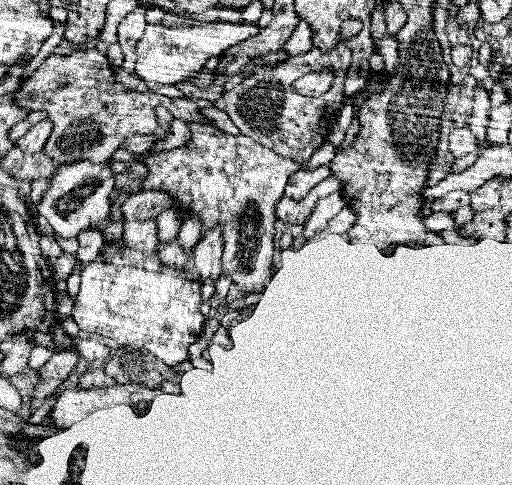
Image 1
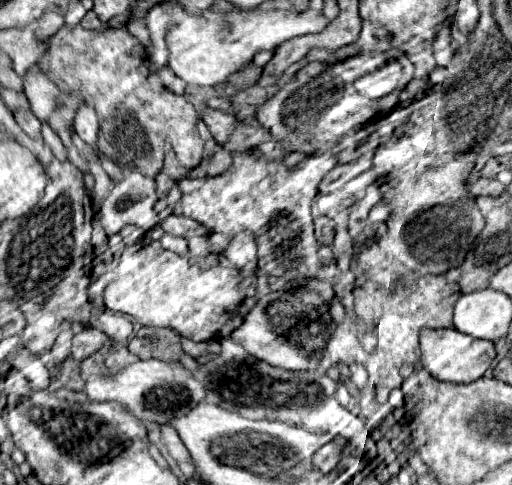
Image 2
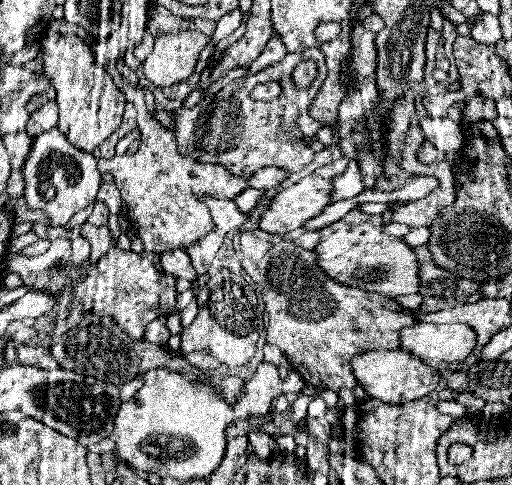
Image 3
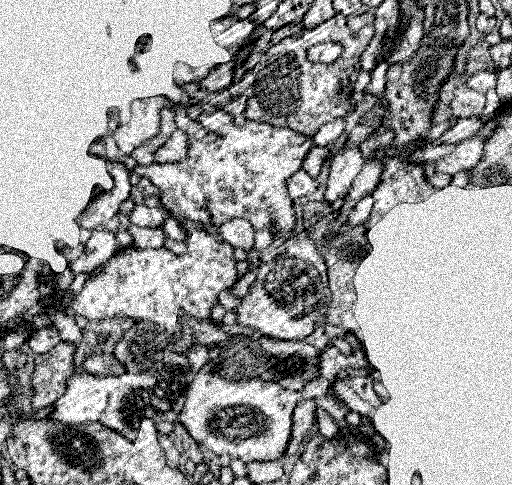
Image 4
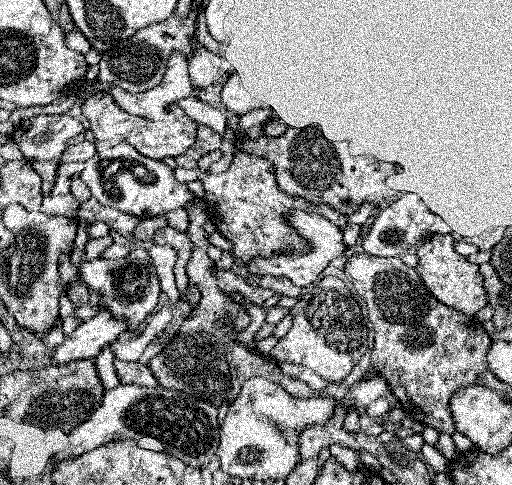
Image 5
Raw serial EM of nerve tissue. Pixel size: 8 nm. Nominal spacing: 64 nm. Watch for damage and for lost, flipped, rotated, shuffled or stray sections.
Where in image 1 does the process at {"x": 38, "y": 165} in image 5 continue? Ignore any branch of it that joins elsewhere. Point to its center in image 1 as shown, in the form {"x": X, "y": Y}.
{"x": 31, "y": 167}

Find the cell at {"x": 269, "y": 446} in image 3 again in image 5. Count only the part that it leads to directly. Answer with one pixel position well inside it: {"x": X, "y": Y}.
{"x": 350, "y": 459}

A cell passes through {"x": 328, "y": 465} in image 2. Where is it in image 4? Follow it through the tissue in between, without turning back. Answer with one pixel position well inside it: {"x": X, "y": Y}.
{"x": 303, "y": 417}

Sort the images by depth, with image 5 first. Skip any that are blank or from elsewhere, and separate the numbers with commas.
5, 3, 4, 1, 2

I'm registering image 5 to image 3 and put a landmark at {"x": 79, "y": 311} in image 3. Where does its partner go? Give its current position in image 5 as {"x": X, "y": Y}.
{"x": 171, "y": 324}

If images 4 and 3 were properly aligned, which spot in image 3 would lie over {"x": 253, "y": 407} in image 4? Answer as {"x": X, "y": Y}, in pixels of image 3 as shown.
{"x": 193, "y": 433}

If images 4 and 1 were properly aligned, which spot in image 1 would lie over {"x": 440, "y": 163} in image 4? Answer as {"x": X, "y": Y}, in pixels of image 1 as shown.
{"x": 429, "y": 204}

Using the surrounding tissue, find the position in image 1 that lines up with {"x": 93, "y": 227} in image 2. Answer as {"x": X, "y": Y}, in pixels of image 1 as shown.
{"x": 39, "y": 235}

